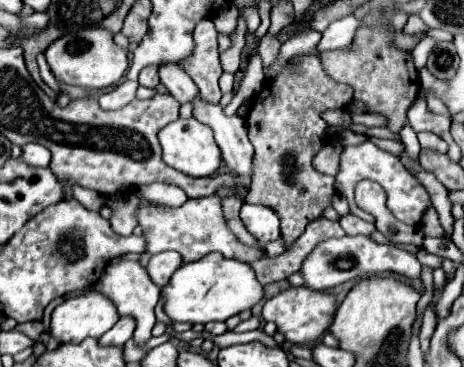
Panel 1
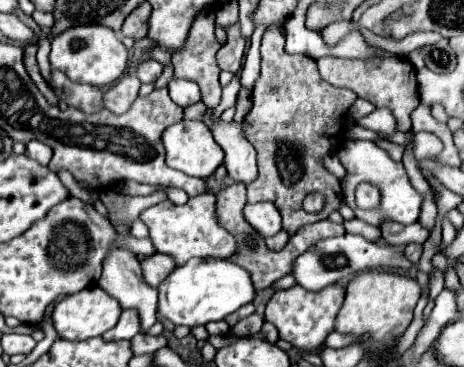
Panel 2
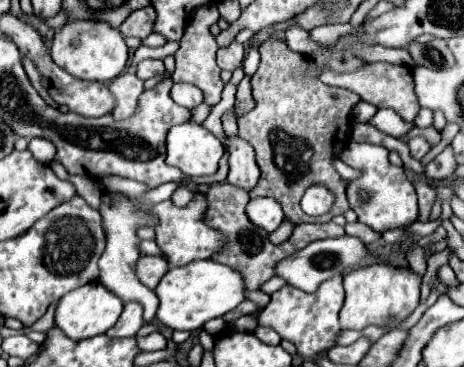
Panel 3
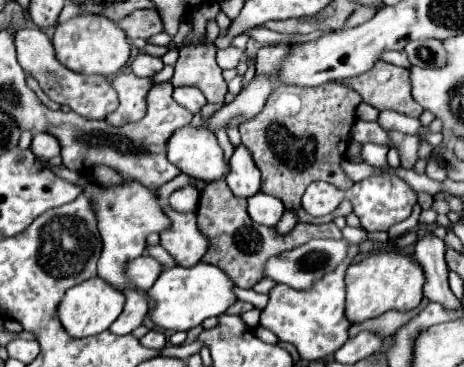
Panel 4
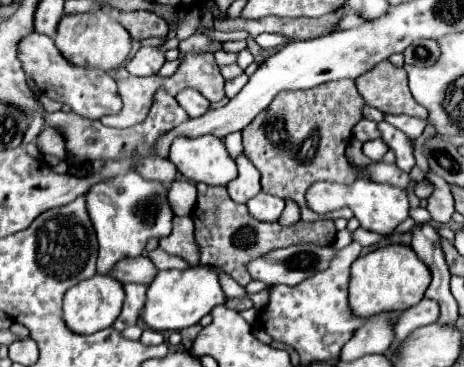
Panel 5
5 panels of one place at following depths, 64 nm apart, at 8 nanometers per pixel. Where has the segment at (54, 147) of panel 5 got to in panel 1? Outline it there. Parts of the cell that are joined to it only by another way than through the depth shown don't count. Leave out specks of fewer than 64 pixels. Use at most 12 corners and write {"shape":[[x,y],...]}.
{"shape":[[40,144],[22,146],[22,158],[32,166],[48,166],[50,152]]}

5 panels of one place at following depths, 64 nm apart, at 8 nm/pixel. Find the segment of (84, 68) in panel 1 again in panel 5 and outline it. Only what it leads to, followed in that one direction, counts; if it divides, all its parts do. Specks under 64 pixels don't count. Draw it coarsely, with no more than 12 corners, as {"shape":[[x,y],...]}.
{"shape":[[104,10],[62,16],[54,42],[68,62],[120,68],[128,30]]}

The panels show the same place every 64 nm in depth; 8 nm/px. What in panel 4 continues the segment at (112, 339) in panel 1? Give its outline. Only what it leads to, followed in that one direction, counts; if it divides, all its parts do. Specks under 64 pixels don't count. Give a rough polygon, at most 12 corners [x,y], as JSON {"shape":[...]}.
{"shape":[[130,288],[112,334],[130,334],[148,314],[142,290]]}

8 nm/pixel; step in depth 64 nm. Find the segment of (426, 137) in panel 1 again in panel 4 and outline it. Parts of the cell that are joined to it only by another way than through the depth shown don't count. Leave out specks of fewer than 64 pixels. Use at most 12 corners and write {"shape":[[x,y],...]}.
{"shape":[[388,130],[392,146],[400,154],[402,168],[418,160],[420,138]]}

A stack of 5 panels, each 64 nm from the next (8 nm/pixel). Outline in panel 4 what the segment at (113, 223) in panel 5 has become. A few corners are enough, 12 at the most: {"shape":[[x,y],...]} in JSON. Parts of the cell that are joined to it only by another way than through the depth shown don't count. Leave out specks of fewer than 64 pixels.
{"shape":[[126,178],[92,188],[98,276],[132,288],[124,264],[168,216],[156,190]]}

